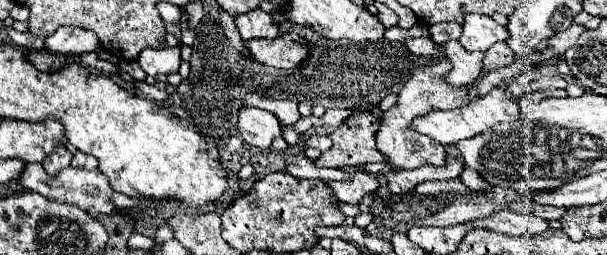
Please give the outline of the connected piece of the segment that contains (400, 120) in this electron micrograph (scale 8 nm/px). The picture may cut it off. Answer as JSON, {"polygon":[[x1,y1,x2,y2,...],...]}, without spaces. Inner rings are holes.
{"polygon":[[449,60,437,62,433,66,417,68,411,74,409,82,401,88,397,104,383,114,381,126,379,126,379,132,377,132,377,148,383,154,387,154,389,166,395,166,395,168,419,168,419,166,425,166,425,164,441,166,445,162,445,148,439,142,435,142,435,140,419,134,417,130,413,130,411,122,413,122,413,118,417,118,421,114,427,114,431,108,463,108,463,106,467,106,467,104,481,98,471,88,449,84,445,80,445,76,447,76,447,72,451,72,451,68,453,66,451,66]]}

